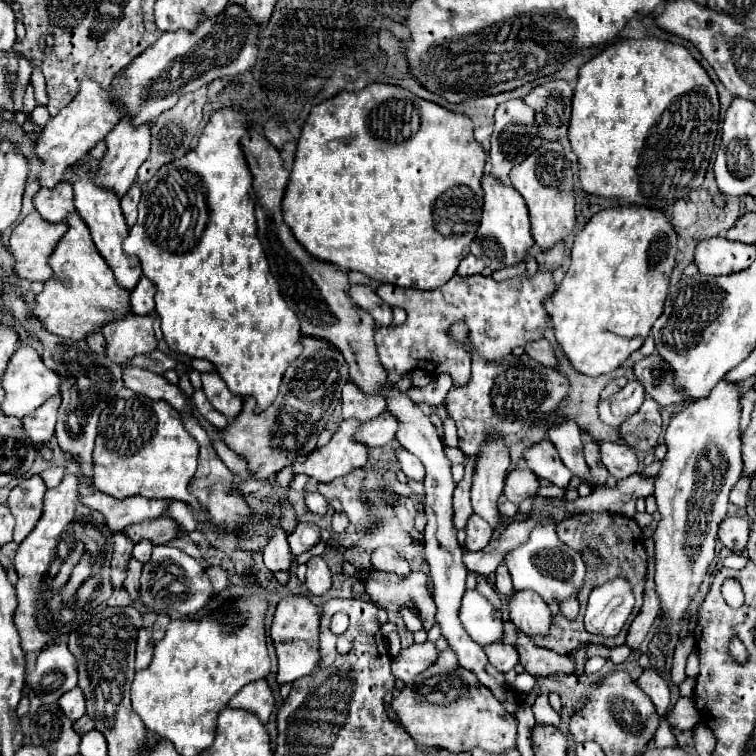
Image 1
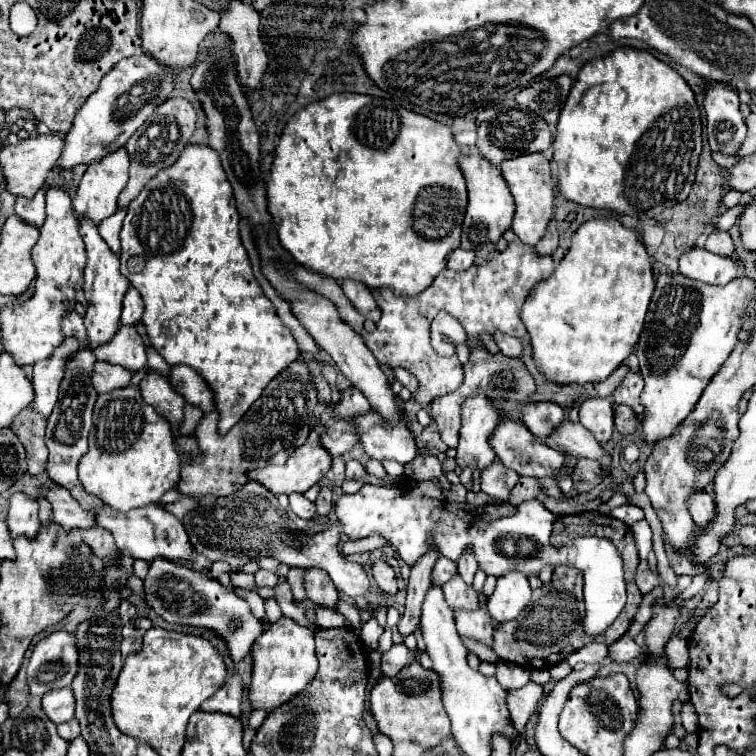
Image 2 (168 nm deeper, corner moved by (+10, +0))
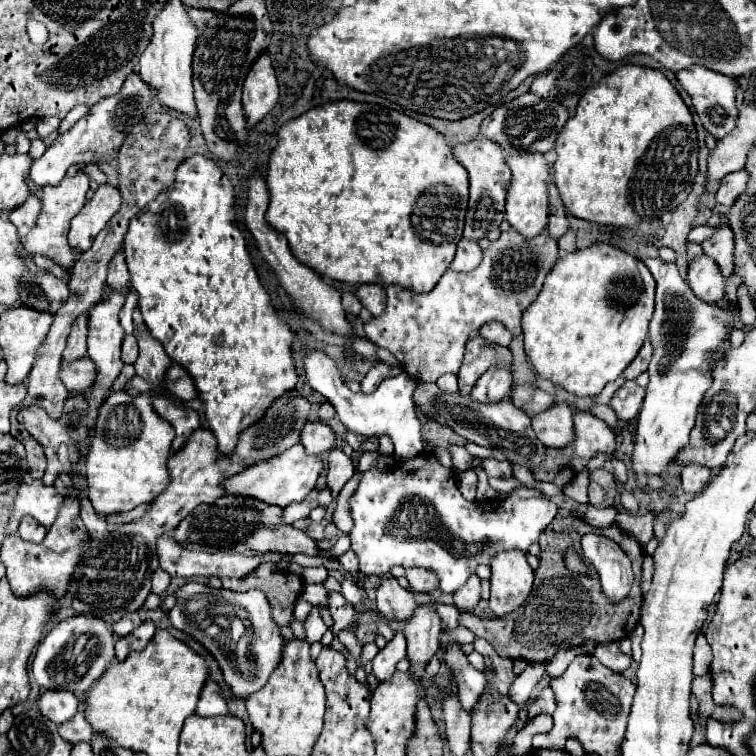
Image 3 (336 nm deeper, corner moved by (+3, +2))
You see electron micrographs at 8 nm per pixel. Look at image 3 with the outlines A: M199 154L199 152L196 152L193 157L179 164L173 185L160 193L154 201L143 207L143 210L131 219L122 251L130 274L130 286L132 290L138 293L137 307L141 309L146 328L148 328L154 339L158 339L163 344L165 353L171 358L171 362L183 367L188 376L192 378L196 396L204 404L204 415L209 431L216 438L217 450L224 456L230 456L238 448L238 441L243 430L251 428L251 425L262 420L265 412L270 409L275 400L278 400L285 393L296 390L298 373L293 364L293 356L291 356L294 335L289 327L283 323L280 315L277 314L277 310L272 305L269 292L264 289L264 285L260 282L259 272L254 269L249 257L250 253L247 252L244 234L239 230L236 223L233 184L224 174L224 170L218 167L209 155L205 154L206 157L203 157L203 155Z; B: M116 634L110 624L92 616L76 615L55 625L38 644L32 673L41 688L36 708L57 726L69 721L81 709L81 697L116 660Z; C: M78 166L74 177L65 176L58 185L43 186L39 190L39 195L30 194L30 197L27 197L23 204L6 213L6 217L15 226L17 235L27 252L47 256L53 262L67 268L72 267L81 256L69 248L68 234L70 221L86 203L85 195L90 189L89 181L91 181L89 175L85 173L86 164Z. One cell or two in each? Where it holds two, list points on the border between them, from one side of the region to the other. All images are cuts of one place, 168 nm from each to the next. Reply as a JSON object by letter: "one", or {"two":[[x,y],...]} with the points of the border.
{"A":"one","B":{"two":[[41,691],[44,689],[63,689],[72,692],[79,698]]},"C":{"two":[[39,195],[38,214],[35,217],[34,224],[21,240]]}}

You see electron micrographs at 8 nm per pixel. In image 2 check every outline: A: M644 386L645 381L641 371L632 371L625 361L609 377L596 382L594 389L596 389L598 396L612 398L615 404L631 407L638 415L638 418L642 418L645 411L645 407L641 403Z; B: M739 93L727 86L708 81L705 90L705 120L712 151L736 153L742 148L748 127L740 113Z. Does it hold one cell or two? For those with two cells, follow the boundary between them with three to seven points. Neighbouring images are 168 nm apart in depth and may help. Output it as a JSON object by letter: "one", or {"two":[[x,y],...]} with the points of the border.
{"A":{"two":[[629,369],[611,393],[611,397]]},"B":"one"}

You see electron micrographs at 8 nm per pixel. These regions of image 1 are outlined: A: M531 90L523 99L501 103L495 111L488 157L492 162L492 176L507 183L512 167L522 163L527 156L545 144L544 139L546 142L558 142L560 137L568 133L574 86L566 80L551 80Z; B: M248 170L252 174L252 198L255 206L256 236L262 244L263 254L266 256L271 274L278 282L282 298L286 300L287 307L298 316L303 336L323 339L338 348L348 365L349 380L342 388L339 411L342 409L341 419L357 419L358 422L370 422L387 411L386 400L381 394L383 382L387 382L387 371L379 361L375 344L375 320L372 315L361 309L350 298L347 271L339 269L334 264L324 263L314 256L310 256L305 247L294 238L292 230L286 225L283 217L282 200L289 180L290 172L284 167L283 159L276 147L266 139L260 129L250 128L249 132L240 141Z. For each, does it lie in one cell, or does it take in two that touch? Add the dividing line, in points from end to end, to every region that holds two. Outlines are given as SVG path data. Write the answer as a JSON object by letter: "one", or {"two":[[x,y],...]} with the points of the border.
{"A":{"two":[[522,100],[534,111],[535,123],[543,140]]},"B":{"two":[[349,380],[365,392],[380,394]]}}

